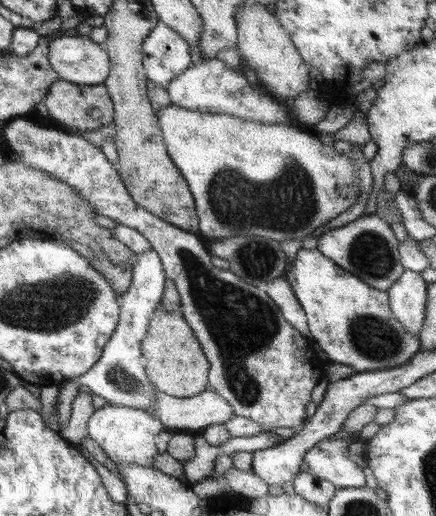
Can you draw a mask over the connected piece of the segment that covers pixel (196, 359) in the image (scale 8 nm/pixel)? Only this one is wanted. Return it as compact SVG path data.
M160 305L152 314L147 337L141 344L142 357L148 361L145 368L148 379L161 393L186 398L195 397L210 389L210 363L182 314L165 311L163 305Z

